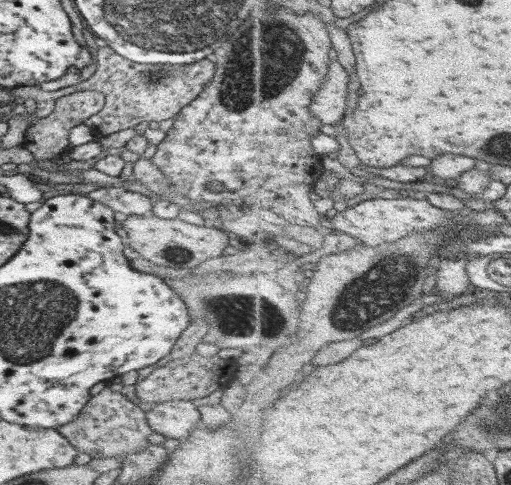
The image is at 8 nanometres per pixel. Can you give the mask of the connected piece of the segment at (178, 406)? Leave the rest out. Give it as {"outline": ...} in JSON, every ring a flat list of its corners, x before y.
{"outline":[[168,400,153,404,145,413,147,423,154,432,168,439,184,439,197,427,200,413,190,400]]}

